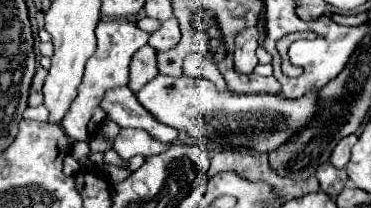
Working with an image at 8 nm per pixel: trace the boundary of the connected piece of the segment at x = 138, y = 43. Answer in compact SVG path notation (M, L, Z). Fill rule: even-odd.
M101 19L97 23L97 51L85 65L85 75L79 85L77 97L69 107L69 113L61 119L61 127L73 141L89 141L97 135L97 129L107 117L101 109L103 95L111 91L111 87L125 87L129 83L129 63L133 55L147 45L149 37L149 33L141 31L137 23L129 19Z

